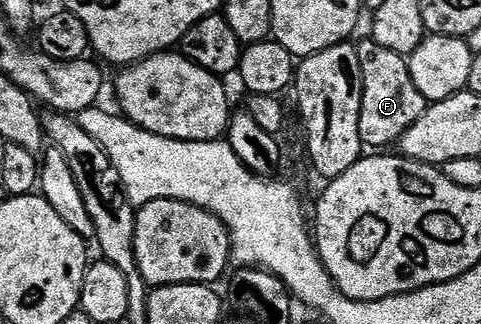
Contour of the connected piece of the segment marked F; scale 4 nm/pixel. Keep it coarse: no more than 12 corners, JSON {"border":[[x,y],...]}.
{"border":[[358,41],[361,138],[387,150],[429,102],[407,60]]}

